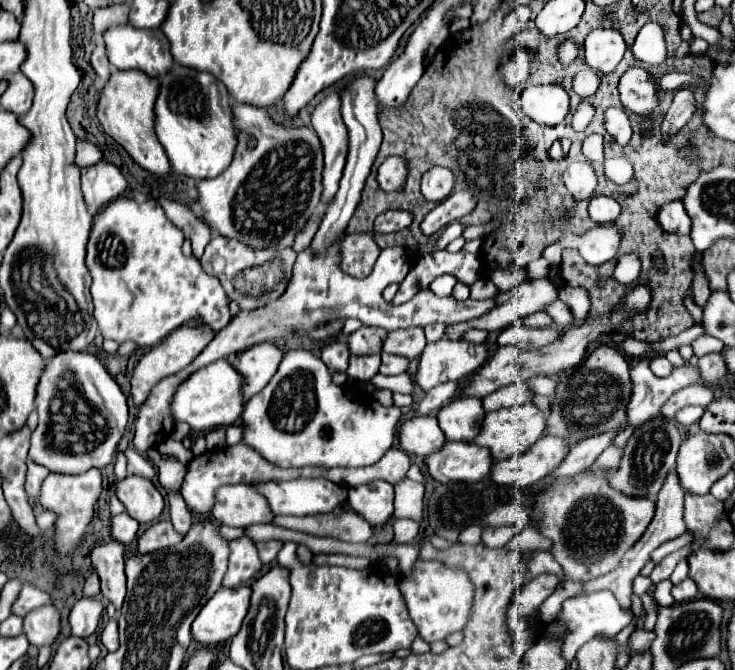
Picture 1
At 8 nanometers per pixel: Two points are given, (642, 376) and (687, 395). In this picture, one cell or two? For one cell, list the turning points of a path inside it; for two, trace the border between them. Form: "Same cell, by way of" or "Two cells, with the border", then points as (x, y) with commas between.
Two cells, with the border (659, 416), (660, 409), (663, 408), (664, 403), (668, 399), (672, 398), (674, 393), (680, 392), (680, 389), (684, 389), (688, 385), (703, 384)

